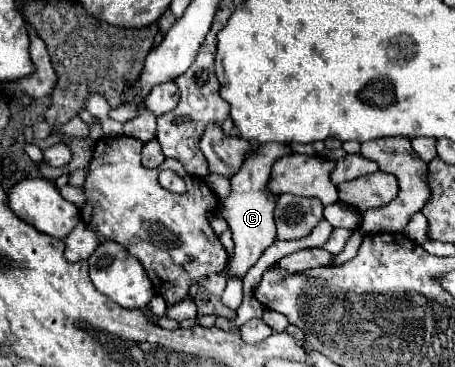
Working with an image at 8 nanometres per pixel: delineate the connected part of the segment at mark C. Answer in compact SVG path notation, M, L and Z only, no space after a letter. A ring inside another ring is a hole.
M270 142L270 144L260 144L254 152L246 154L246 160L242 162L242 168L230 178L230 194L228 198L218 202L218 210L224 216L224 220L228 222L232 234L234 234L234 256L230 260L228 272L226 276L230 278L244 278L246 272L256 264L256 260L264 254L264 250L268 246L274 244L276 240L276 224L274 224L274 206L278 196L274 196L268 188L268 180L270 180L270 168L272 164L290 154L292 150L284 144L278 142Z

